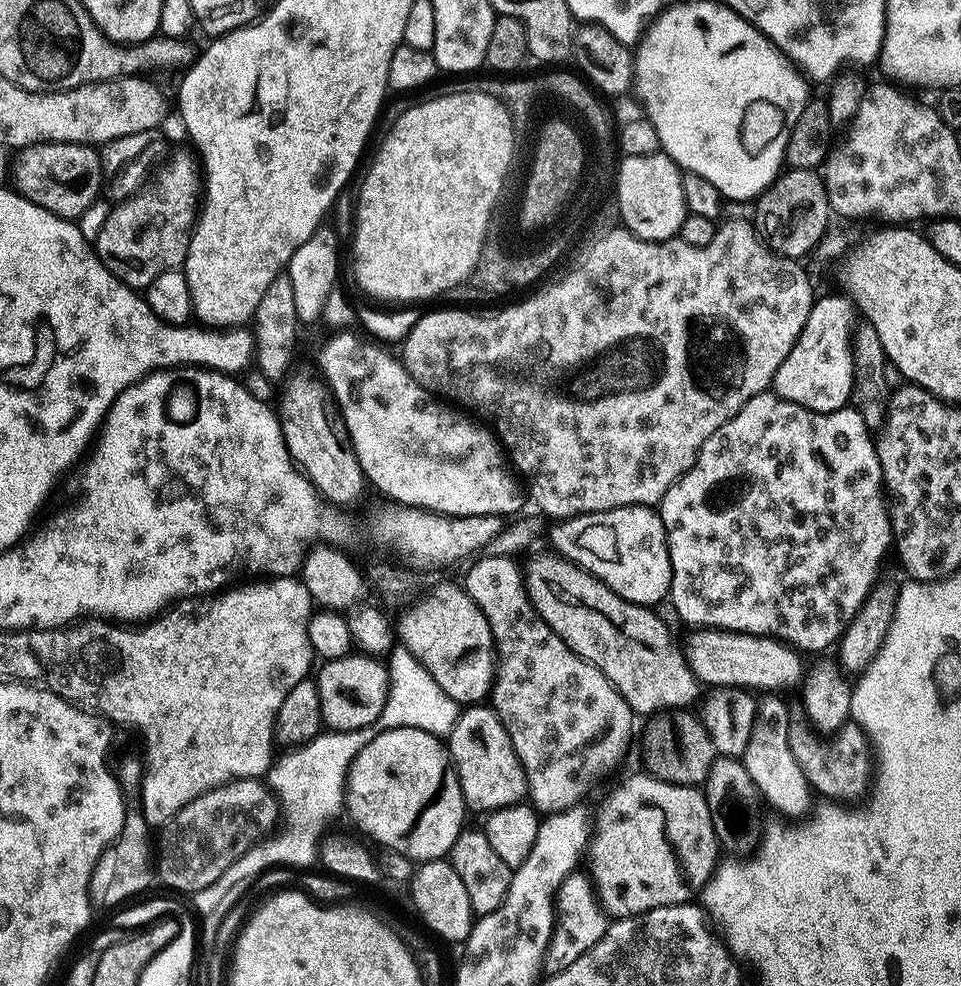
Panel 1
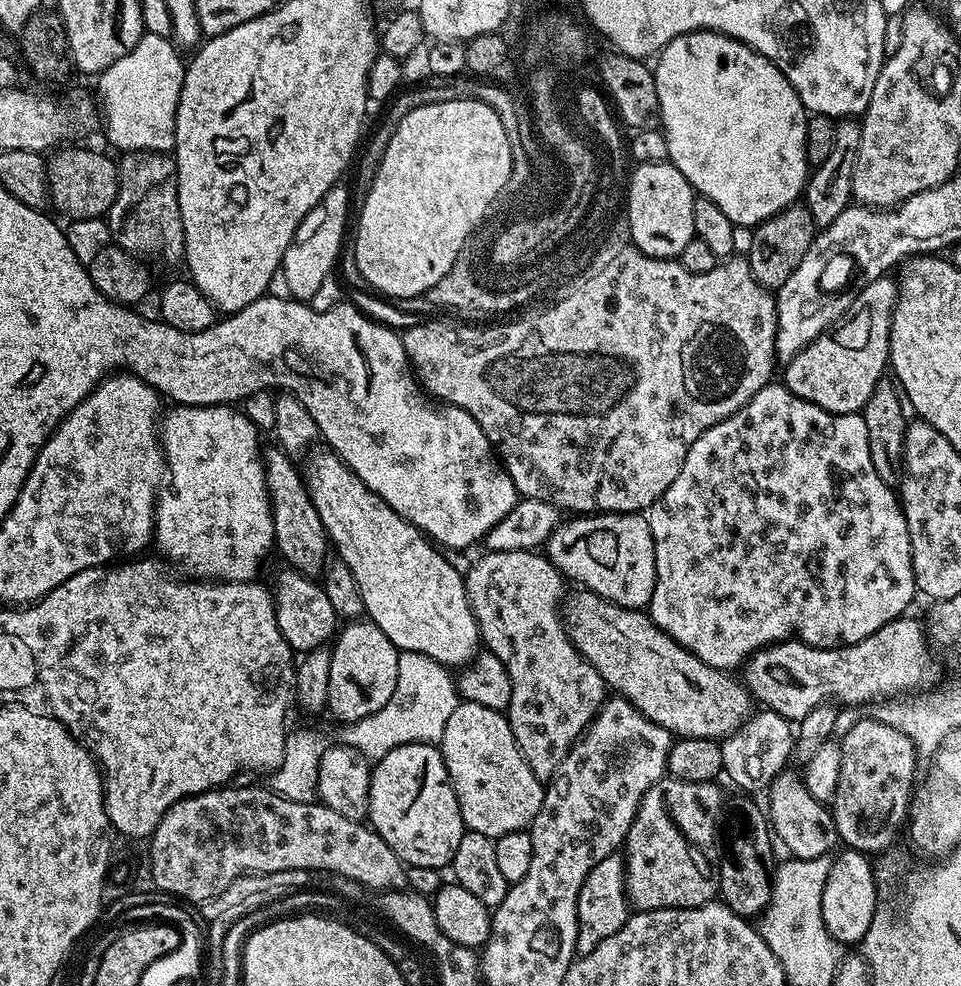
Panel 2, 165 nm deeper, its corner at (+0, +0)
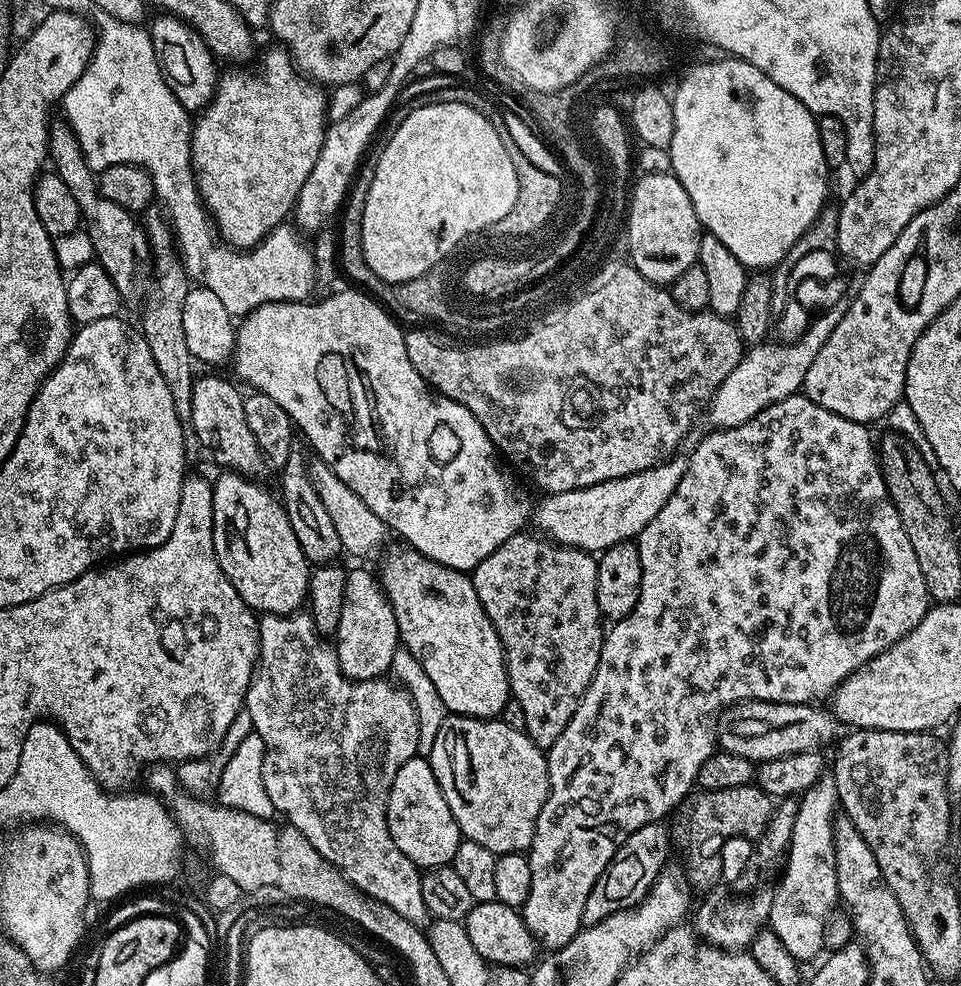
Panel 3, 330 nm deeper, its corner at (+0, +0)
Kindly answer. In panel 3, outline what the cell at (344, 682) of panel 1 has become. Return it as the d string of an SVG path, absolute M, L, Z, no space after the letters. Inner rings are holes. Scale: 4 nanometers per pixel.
M364 568L346 571L346 594L342 601L342 619L334 637L336 657L342 674L352 680L379 680L392 667L392 659L401 647L398 622L380 581Z

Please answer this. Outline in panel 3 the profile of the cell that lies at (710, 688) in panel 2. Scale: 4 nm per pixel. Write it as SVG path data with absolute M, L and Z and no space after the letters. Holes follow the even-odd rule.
M744 700L741 704L733 704L731 708L723 709L718 716L719 747L730 754L738 754L738 758L753 762L817 751L824 746L820 744L828 744L832 739L837 739L838 729L831 711L824 709L823 712L820 708L823 707L779 704L765 700Z

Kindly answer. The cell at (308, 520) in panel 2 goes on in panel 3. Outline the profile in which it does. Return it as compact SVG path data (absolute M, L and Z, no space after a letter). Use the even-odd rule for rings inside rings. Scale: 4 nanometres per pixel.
M197 375L192 381L192 426L194 434L198 438L201 449L205 453L212 455L212 460L216 464L221 464L221 469L229 472L238 472L241 476L249 478L260 478L266 469L266 461L262 454L258 442L254 442L254 434L250 434L250 426L246 422L246 410L244 409L243 391L239 392L235 388L237 385L231 379L223 380L220 376L200 376Z

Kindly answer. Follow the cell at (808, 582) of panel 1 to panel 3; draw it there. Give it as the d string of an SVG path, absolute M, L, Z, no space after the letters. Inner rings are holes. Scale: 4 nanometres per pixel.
M797 394L766 406L766 410L742 426L709 431L709 436L702 437L692 456L687 457L688 465L682 474L682 482L678 482L678 490L670 494L670 502L658 510L658 518L654 518L654 522L650 522L650 526L646 526L635 541L642 562L638 602L631 614L615 621L607 629L602 654L598 658L598 670L594 670L594 678L578 710L574 710L574 718L570 718L562 738L558 738L558 742L554 742L554 746L546 752L548 797L538 814L532 847L526 853L530 862L530 898L526 898L522 909L526 926L541 949L561 948L577 936L582 927L586 898L590 898L594 882L598 882L602 870L606 870L622 842L626 842L634 830L663 821L671 808L689 799L688 791L696 788L702 762L706 762L706 758L710 758L718 748L718 728L713 720L717 713L744 700L779 704L827 701L847 676L914 630L914 626L918 626L920 619L928 613L930 597L926 582L922 578L918 558L914 558L914 546L910 546L910 538L906 538L902 518L898 518L898 510L888 497L874 436L872 440L868 431L865 425L842 418L810 402L808 396Z

